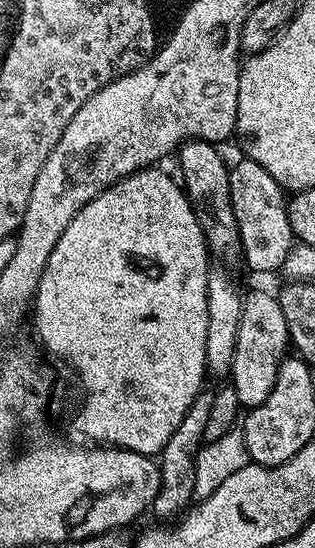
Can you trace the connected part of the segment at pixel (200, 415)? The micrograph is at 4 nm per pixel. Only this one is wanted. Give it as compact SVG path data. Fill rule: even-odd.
M203 390L191 402L187 414L183 414L183 422L179 422L179 427L175 434L171 434L167 446L159 454L159 467L161 469L161 486L159 494L153 499L151 509L152 515L157 515L161 522L169 522L180 517L194 503L195 497L195 458L199 454L201 445L206 443L205 431L207 430L207 418L211 415L211 402L213 392Z

